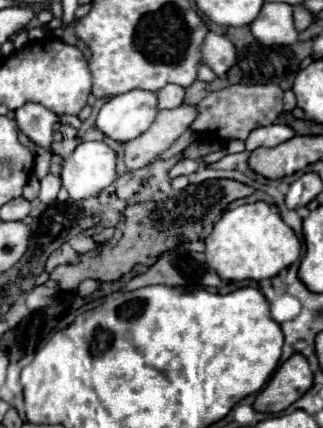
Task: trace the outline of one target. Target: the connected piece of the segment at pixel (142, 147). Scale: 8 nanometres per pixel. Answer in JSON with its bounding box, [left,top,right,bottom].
[124,105,194,169]

